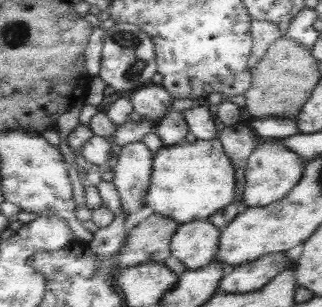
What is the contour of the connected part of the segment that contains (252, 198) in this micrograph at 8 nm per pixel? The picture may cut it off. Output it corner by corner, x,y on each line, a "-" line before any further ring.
280,138
261,139
258,148
250,155
245,167
245,187
243,202
248,206
268,206
289,196
301,182
306,162
297,153
292,152

